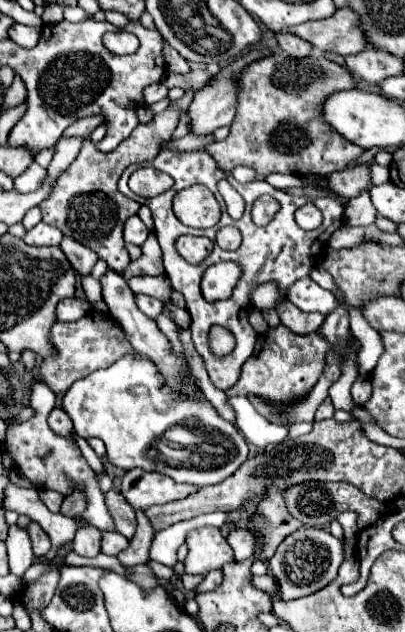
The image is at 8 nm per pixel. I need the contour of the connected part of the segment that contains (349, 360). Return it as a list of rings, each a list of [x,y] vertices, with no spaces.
[[[348,350],[342,355],[342,373],[339,379],[329,388],[329,396],[335,410],[351,412],[355,403],[351,397],[350,390],[358,377],[358,371],[356,371],[357,352]]]

